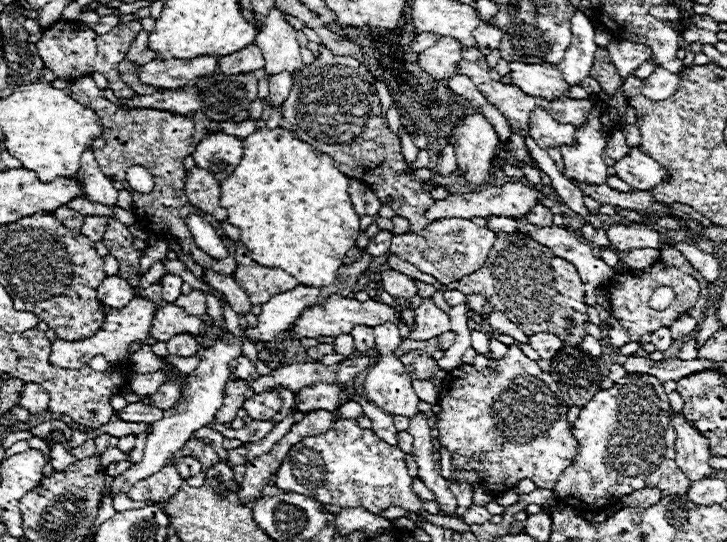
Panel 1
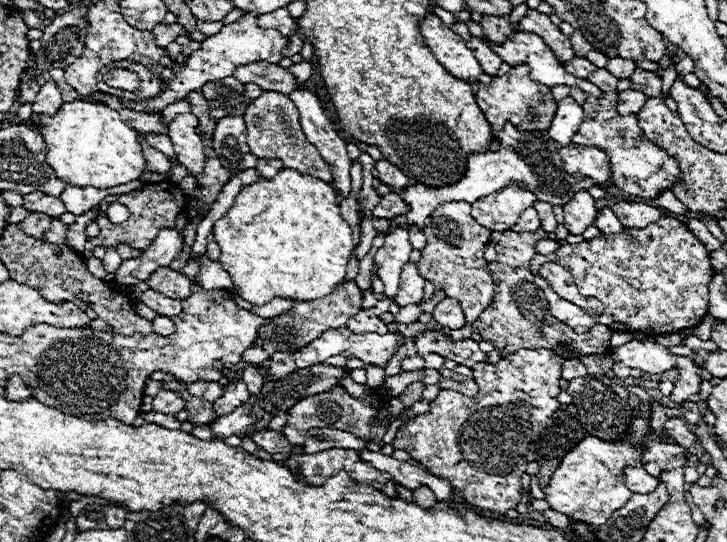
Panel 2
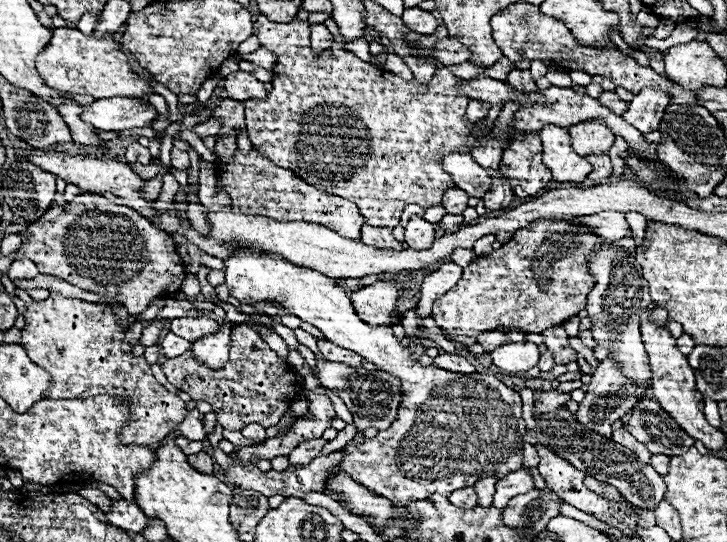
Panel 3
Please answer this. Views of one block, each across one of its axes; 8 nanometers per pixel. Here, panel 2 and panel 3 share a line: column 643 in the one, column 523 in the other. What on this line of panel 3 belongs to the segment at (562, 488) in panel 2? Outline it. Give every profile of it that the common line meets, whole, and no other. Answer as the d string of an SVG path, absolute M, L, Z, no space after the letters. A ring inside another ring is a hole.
M236 252L236 256L230 256L226 260L226 284L230 288L230 294L240 304L266 302L272 298L278 300L282 306L290 310L290 314L320 328L322 334L334 344L360 354L378 370L384 370L400 380L402 402L396 420L390 424L390 428L380 430L374 438L364 440L364 444L360 446L348 444L344 448L346 456L342 462L342 470L348 472L352 480L362 484L366 490L382 498L388 498L394 506L408 506L414 500L424 500L432 494L450 496L454 490L474 486L478 480L488 476L502 480L508 472L522 468L522 446L526 434L526 422L522 418L522 398L518 392L502 384L496 376L480 372L448 372L434 364L422 366L420 360L412 354L412 350L402 346L402 342L394 338L390 326L372 328L370 324L364 324L354 312L354 306L344 288L340 288L332 278L312 268L288 264L280 256L268 256L262 252Z

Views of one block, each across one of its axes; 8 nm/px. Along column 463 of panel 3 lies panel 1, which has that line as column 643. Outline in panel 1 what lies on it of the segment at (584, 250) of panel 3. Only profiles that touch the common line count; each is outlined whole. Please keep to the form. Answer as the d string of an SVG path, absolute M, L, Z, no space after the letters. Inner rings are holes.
M656 262L654 266L648 266L640 278L630 274L630 272L616 274L614 280L610 280L606 284L606 290L608 290L610 302L612 302L612 314L626 328L632 342L638 342L640 336L652 334L658 328L670 328L682 314L686 314L696 304L696 300L700 296L700 286L692 276L688 276L688 274L676 270L676 268L670 268L670 266L662 264L662 262ZM660 286L670 286L670 288L674 288L674 294L676 294L674 302L666 310L654 310L648 304L652 292L656 288L660 288Z

